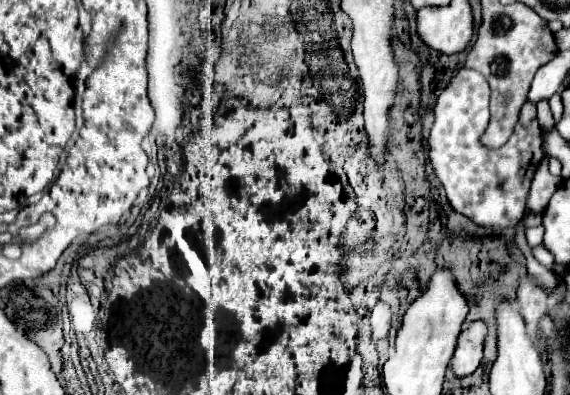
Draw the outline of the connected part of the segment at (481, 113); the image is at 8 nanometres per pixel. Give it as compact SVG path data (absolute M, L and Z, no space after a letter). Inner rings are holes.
M460 69L442 89L434 105L434 125L428 135L428 159L434 175L444 185L454 211L482 227L512 229L524 215L526 197L542 160L541 128L536 106L526 101L514 135L500 149L484 149L480 135L488 125L488 81L470 69Z

